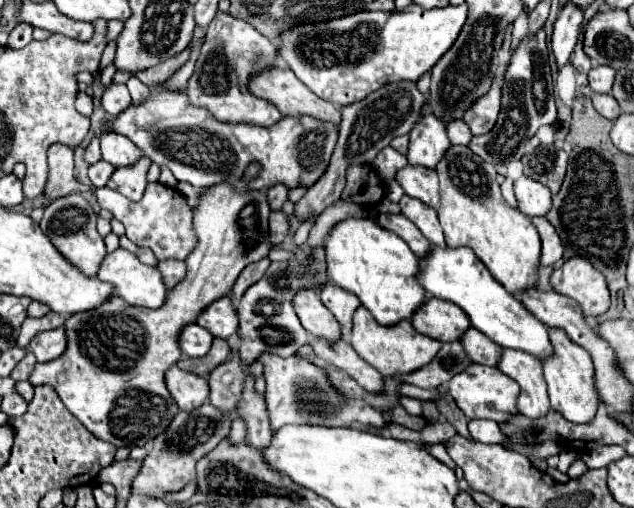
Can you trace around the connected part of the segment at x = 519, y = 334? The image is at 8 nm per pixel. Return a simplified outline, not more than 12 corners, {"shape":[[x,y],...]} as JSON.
{"shape":[[432,247],[418,281],[500,347],[546,359],[548,329],[468,247]]}

